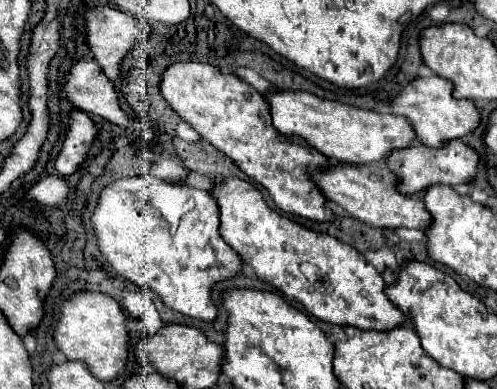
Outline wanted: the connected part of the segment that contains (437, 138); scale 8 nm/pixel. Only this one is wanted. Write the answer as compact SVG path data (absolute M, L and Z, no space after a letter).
M420 77L418 81L412 81L392 103L392 113L396 115L404 115L412 121L414 129L416 129L416 135L418 135L418 141L428 145L428 147L444 147L446 141L452 141L452 139L460 139L464 135L468 135L470 131L474 131L478 125L480 125L480 109L476 107L476 103L472 99L456 99L452 95L454 91L454 85L442 77Z

